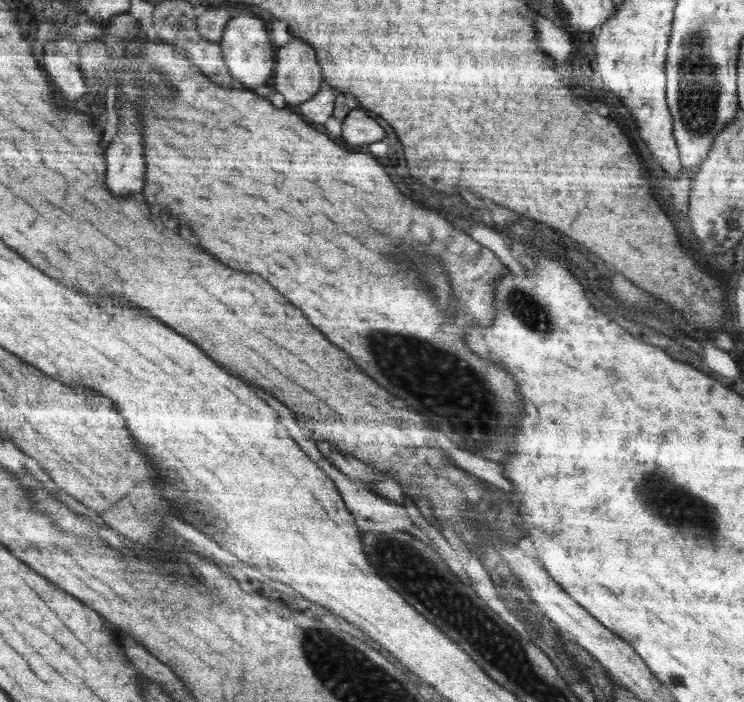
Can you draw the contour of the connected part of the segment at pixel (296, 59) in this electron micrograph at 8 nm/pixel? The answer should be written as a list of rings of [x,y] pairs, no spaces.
[[[294,40],[280,50],[274,67],[274,86],[286,103],[301,105],[320,91],[322,68],[316,64],[316,52],[308,44]]]

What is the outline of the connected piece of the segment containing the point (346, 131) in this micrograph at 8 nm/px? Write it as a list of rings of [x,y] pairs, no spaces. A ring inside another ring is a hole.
[[[358,108],[351,110],[342,121],[342,136],[346,144],[360,146],[360,144],[372,144],[382,140],[386,135],[384,127],[376,120],[364,114],[364,110]]]

